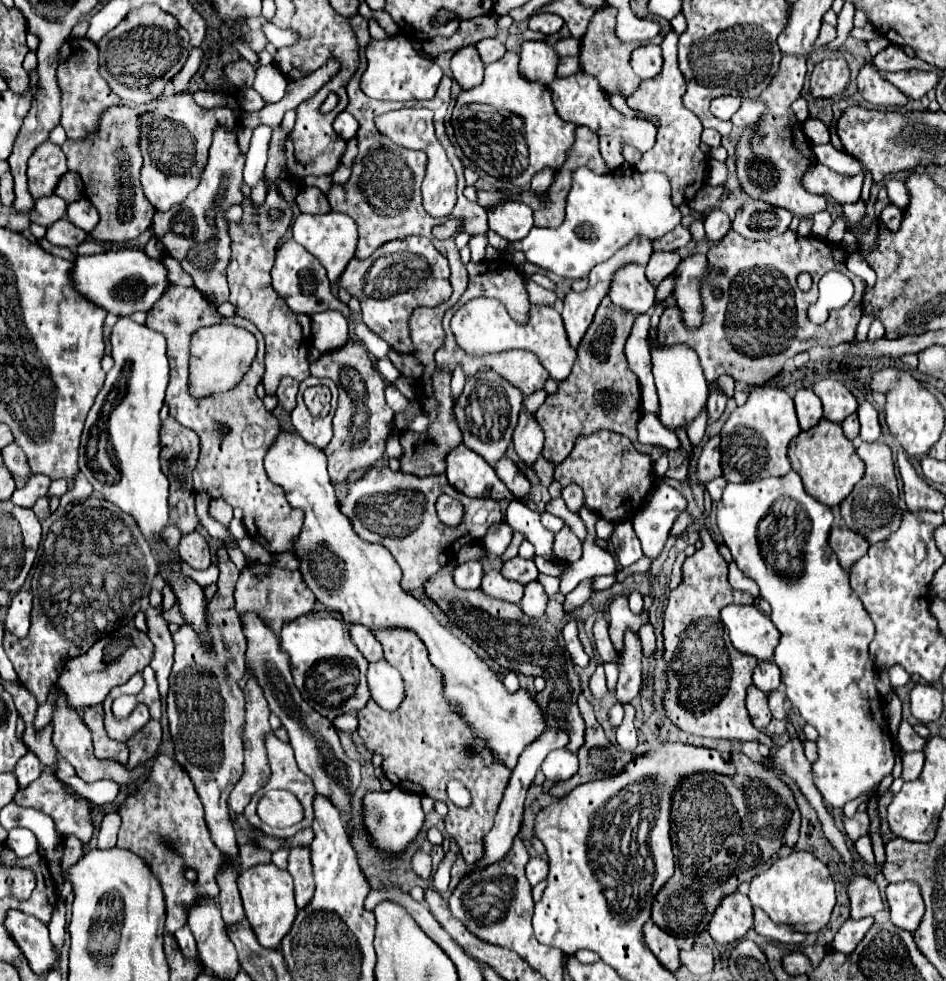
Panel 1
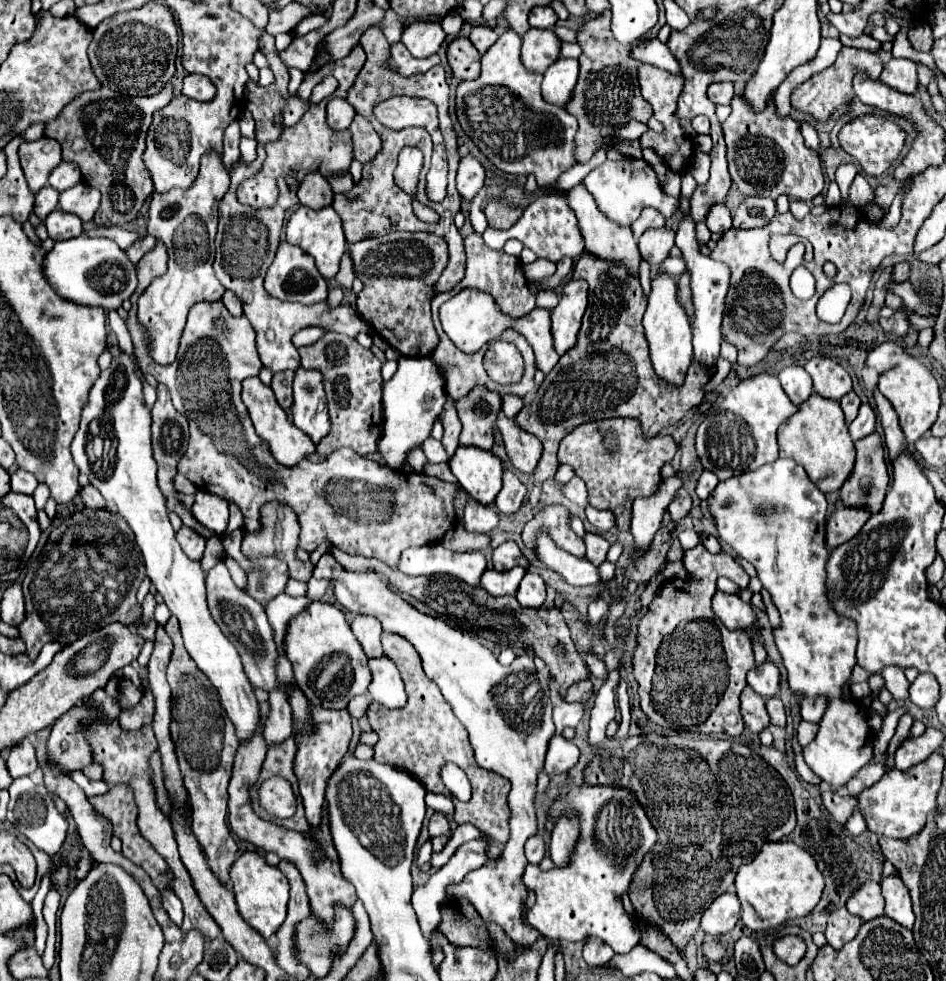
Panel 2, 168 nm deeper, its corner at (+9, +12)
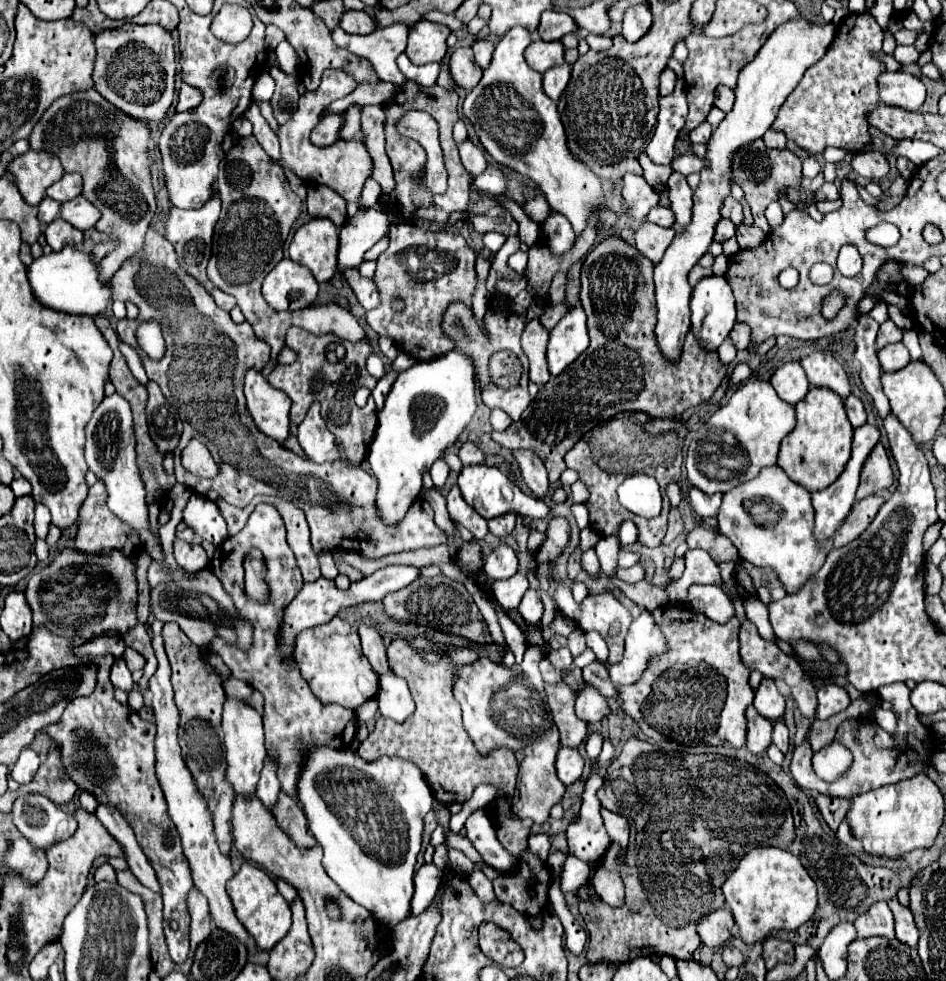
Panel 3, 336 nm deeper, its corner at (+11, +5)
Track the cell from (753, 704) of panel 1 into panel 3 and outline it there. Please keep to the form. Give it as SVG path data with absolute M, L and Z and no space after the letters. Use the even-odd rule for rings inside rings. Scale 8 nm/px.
M752 705L746 709L748 719L748 737L746 737L746 749L754 755L766 751L772 743L772 723L764 719Z

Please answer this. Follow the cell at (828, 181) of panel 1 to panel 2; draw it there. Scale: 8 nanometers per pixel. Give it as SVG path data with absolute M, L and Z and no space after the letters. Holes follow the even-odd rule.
M856 174L854 182L850 184L848 198L850 198L850 202L852 202L854 206L862 206L862 204L874 200L874 192L872 192L870 184L866 182L866 178L864 178L862 174Z

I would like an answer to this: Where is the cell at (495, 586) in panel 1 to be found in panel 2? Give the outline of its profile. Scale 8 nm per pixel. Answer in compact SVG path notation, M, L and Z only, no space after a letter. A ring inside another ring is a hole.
M486 568L482 574L482 588L492 594L492 596L506 596L506 594L516 594L516 588L526 574L524 568L512 568L506 572L498 572L494 568Z

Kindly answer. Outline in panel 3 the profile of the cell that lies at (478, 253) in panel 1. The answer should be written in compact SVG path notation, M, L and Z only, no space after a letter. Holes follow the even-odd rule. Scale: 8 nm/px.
M488 165L486 171L474 179L474 183L478 185L480 191L486 191L486 193L492 193L492 195L508 191L506 175L502 173L502 169L498 169L494 165Z

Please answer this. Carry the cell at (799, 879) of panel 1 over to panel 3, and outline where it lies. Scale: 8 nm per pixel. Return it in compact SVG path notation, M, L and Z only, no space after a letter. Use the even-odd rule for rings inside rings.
M778 847L752 849L724 881L722 893L732 909L744 943L764 941L774 929L796 929L816 911L816 883L790 851Z

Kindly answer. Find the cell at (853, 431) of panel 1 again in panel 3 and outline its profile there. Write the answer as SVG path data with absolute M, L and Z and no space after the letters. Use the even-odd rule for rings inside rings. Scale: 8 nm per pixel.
M850 395L850 397L846 399L846 413L848 413L848 419L850 419L850 423L852 423L854 429L856 429L856 427L862 427L862 425L866 423L864 405L862 405L862 401L860 401L858 397L854 397L854 395Z

